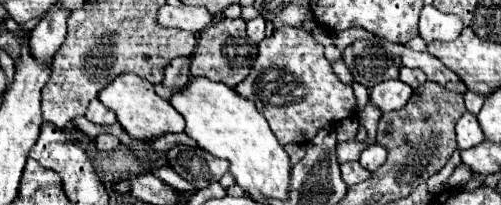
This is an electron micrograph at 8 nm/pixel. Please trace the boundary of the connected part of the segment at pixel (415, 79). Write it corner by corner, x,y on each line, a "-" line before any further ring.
402,68
402,72
400,72
400,80
406,82
408,86
418,88
420,84
426,82
426,74
424,74
422,70
418,70
418,68

